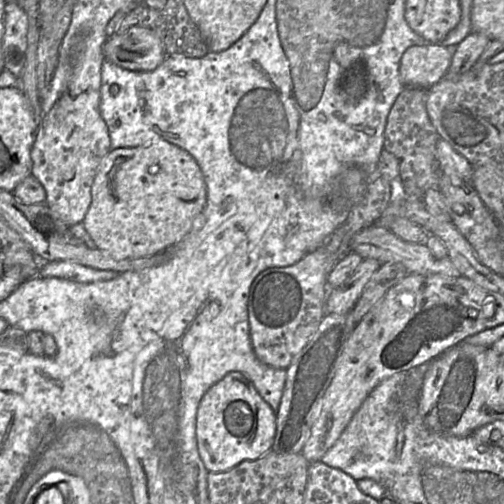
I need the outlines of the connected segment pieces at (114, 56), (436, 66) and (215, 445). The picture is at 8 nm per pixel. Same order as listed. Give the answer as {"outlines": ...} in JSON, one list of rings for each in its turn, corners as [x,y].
{"outlines":[[[[132,27],[121,35],[107,38],[103,54],[104,60],[129,71],[152,71],[166,57],[157,34],[145,27]]],[[[421,44],[408,48],[400,62],[404,87],[429,89],[448,72],[456,46]]],[[[229,372],[201,398],[196,414],[198,454],[208,472],[230,470],[244,460],[256,460],[271,451],[276,433],[276,412],[260,396],[251,381],[239,372]]]]}

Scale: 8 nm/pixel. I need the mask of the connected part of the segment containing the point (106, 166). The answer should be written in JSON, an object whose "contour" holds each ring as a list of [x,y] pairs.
{"contour":[[[165,140],[143,146],[110,149],[102,160],[91,189],[91,203],[82,221],[96,248],[117,260],[154,256],[180,242],[196,226],[207,200],[207,187],[197,161]]]}

